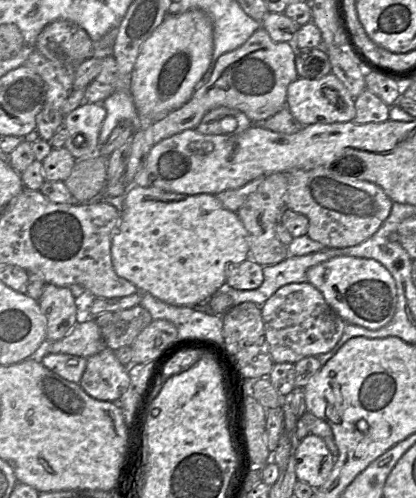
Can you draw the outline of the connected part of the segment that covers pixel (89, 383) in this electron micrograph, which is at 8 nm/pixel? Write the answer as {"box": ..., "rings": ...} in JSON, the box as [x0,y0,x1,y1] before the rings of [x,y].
{"box":[79,347,130,402],"rings":[[[108,347],[86,359],[79,385],[96,400],[117,402],[130,383],[126,366],[119,362],[115,352]]]}

